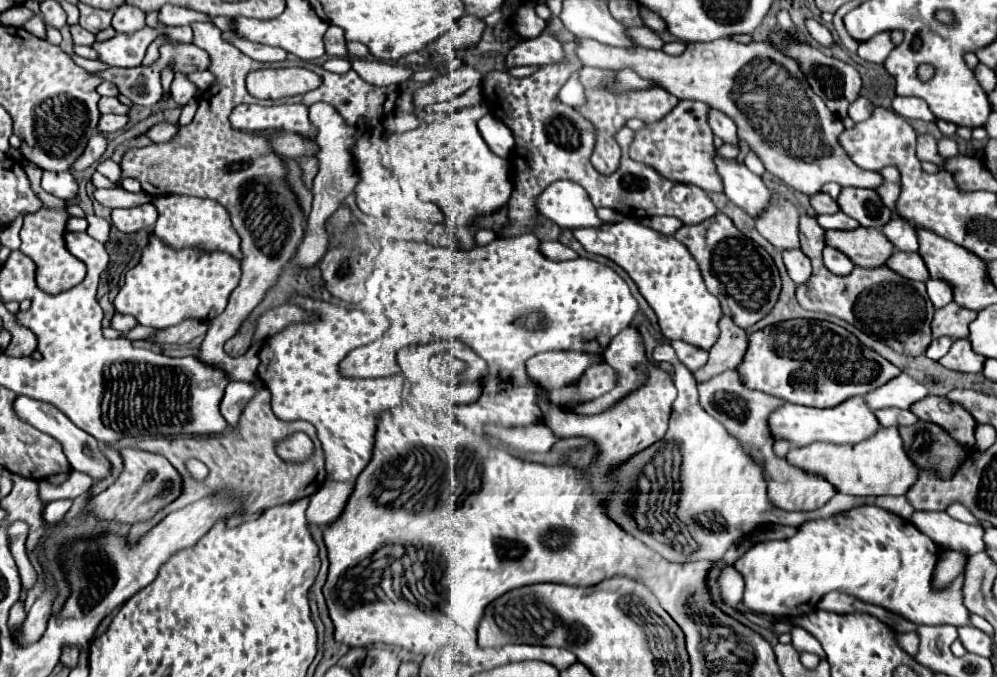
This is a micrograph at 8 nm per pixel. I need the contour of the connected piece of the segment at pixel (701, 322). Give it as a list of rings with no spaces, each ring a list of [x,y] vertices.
[[[624,219],[614,225],[572,229],[586,251],[604,255],[620,265],[638,285],[642,297],[655,311],[661,333],[668,340],[683,340],[702,349],[710,349],[718,339],[718,319],[722,317],[718,299],[708,293],[700,269],[690,251],[672,235],[664,235],[646,225]]]

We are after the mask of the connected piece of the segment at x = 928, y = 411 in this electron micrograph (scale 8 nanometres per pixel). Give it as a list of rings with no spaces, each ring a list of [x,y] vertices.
[[[928,395],[922,401],[916,401],[910,411],[924,421],[932,421],[936,425],[940,425],[942,429],[946,429],[950,433],[950,437],[954,437],[964,449],[972,449],[974,447],[974,427],[976,421],[974,417],[962,409],[960,405],[948,401],[946,397],[934,397]]]

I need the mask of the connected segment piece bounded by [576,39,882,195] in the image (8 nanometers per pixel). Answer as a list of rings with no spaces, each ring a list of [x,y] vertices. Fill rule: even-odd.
[[[582,39],[578,47],[578,57],[588,67],[598,69],[634,69],[640,77],[646,77],[648,81],[654,81],[656,85],[664,87],[678,99],[694,99],[702,101],[708,107],[714,107],[728,117],[738,127],[738,137],[748,143],[750,151],[760,157],[766,171],[782,179],[788,187],[802,191],[806,195],[818,193],[820,187],[828,181],[838,183],[840,187],[866,187],[866,189],[878,189],[882,185],[882,175],[878,171],[866,171],[850,161],[846,157],[846,151],[838,145],[838,137],[844,131],[842,121],[832,115],[830,111],[822,111],[822,103],[818,105],[818,95],[810,89],[806,75],[798,67],[798,63],[792,57],[786,57],[782,49],[770,43],[748,43],[742,45],[734,39],[716,39],[710,43],[688,43],[686,51],[678,57],[666,55],[664,51],[652,51],[652,49],[622,49],[622,47],[610,47],[602,45],[594,39]]]

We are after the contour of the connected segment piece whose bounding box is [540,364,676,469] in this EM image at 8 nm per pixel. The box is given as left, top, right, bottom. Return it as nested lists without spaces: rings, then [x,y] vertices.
[[[652,365],[648,371],[648,383],[628,395],[626,399],[618,401],[612,409],[600,415],[582,416],[571,410],[556,409],[546,399],[540,401],[546,425],[559,437],[587,437],[596,443],[600,453],[600,467],[610,469],[612,465],[620,465],[640,449],[650,447],[652,443],[660,441],[668,429],[668,419],[672,413],[672,403],[676,399],[676,387],[668,381],[668,375],[657,365]]]

